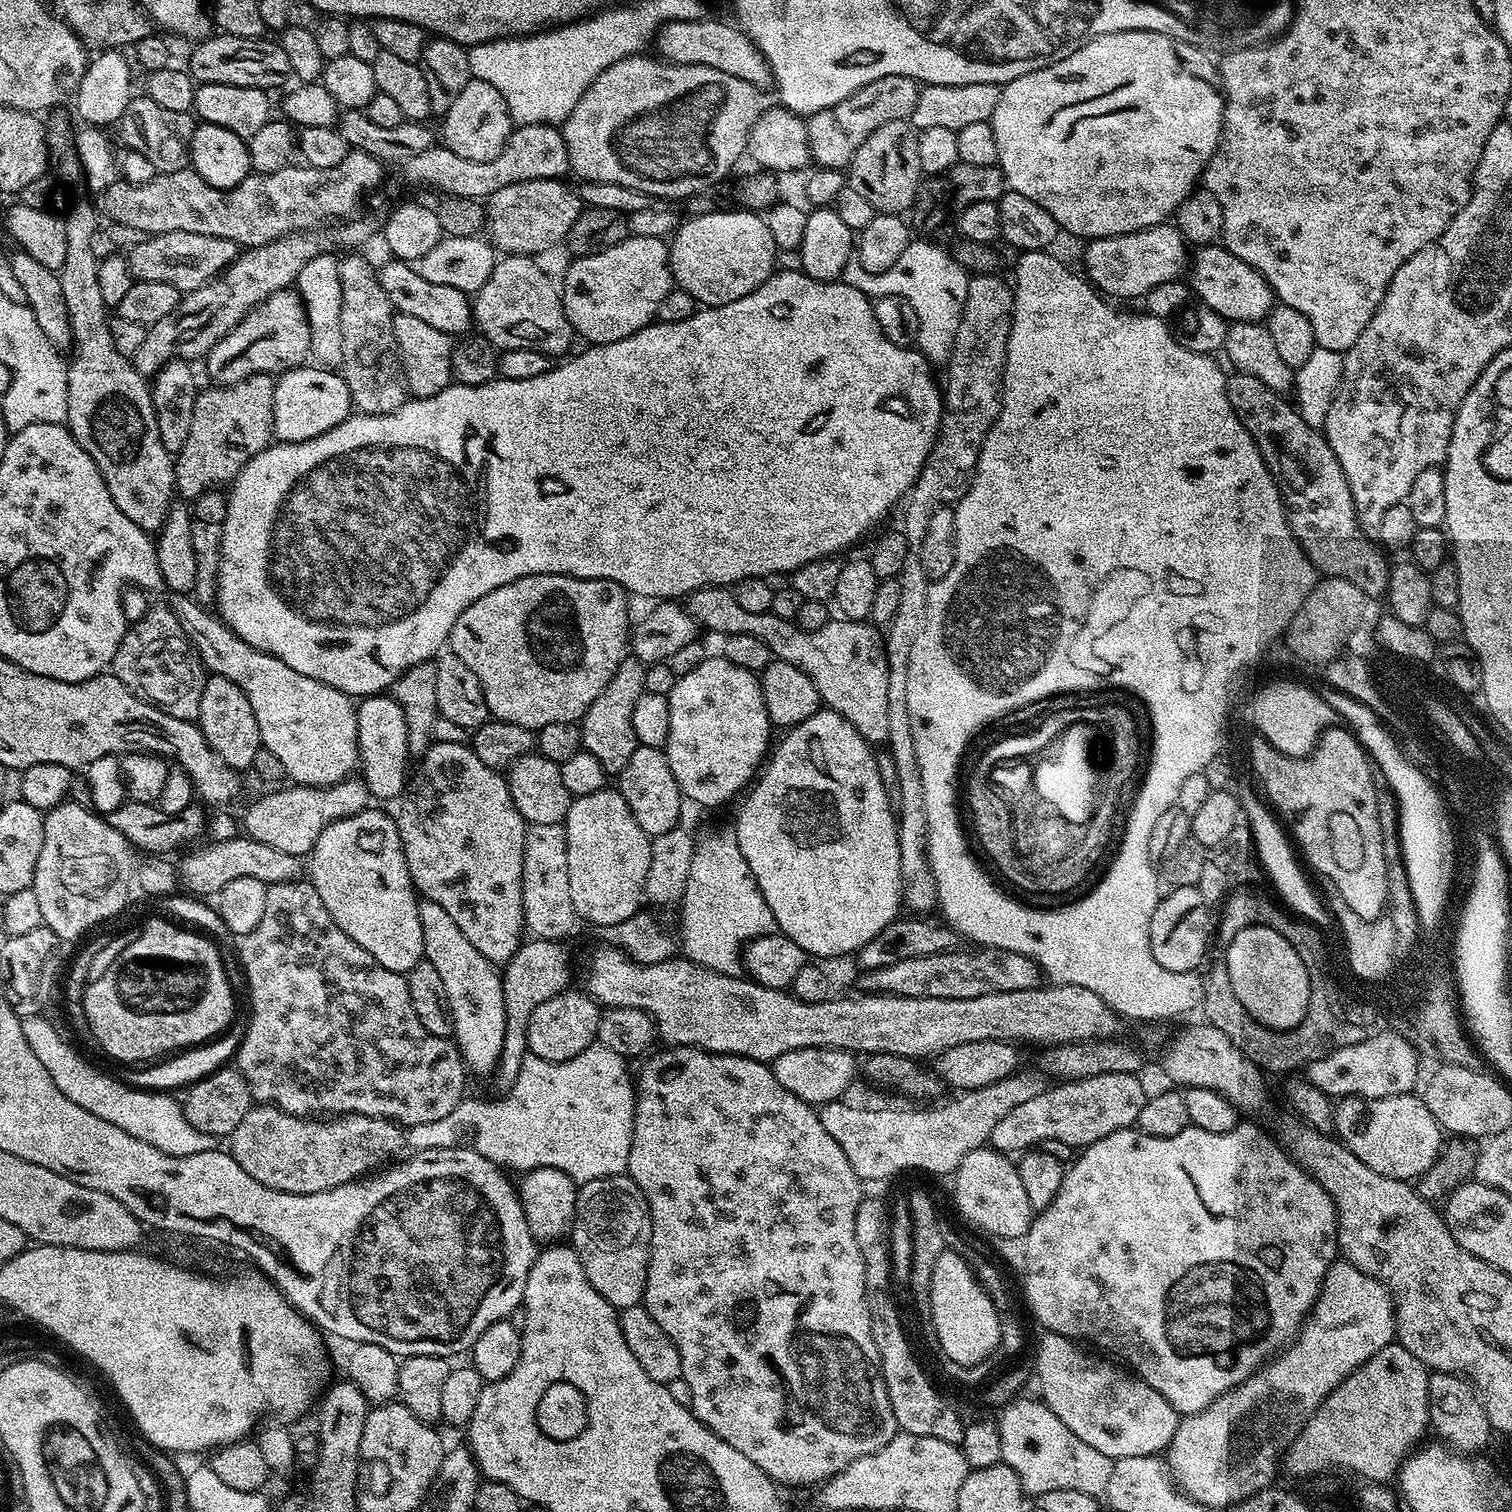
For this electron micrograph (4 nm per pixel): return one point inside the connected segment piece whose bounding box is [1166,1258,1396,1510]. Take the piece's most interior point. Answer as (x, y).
(1226, 1453)

